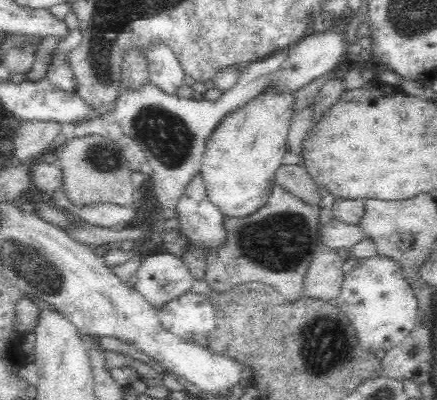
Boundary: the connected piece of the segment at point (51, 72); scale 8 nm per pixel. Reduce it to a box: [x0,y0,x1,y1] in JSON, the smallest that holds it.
[46,25,81,92]

